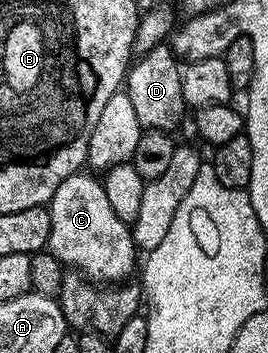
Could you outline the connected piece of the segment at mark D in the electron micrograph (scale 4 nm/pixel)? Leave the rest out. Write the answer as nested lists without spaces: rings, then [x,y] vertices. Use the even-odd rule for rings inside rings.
[[[166,45],[154,47],[138,58],[133,60],[124,80],[125,90],[132,97],[132,105],[136,108],[136,121],[140,121],[140,125],[147,131],[177,132],[182,118],[188,114],[182,88],[183,68],[179,60]]]

